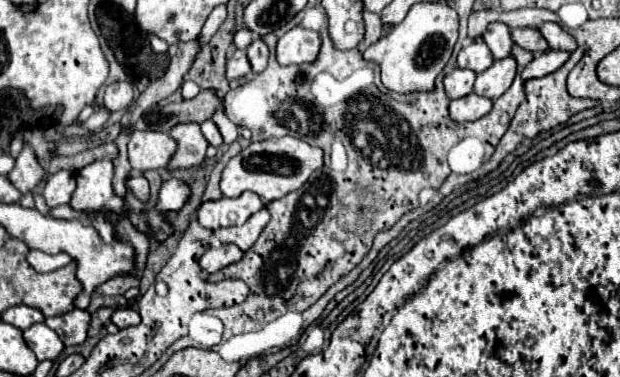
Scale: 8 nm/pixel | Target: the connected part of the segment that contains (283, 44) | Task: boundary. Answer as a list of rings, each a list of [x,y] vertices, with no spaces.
[[[296,25],[286,35],[278,39],[276,57],[278,63],[294,65],[294,63],[312,63],[320,51],[320,37],[318,31],[304,29]]]

